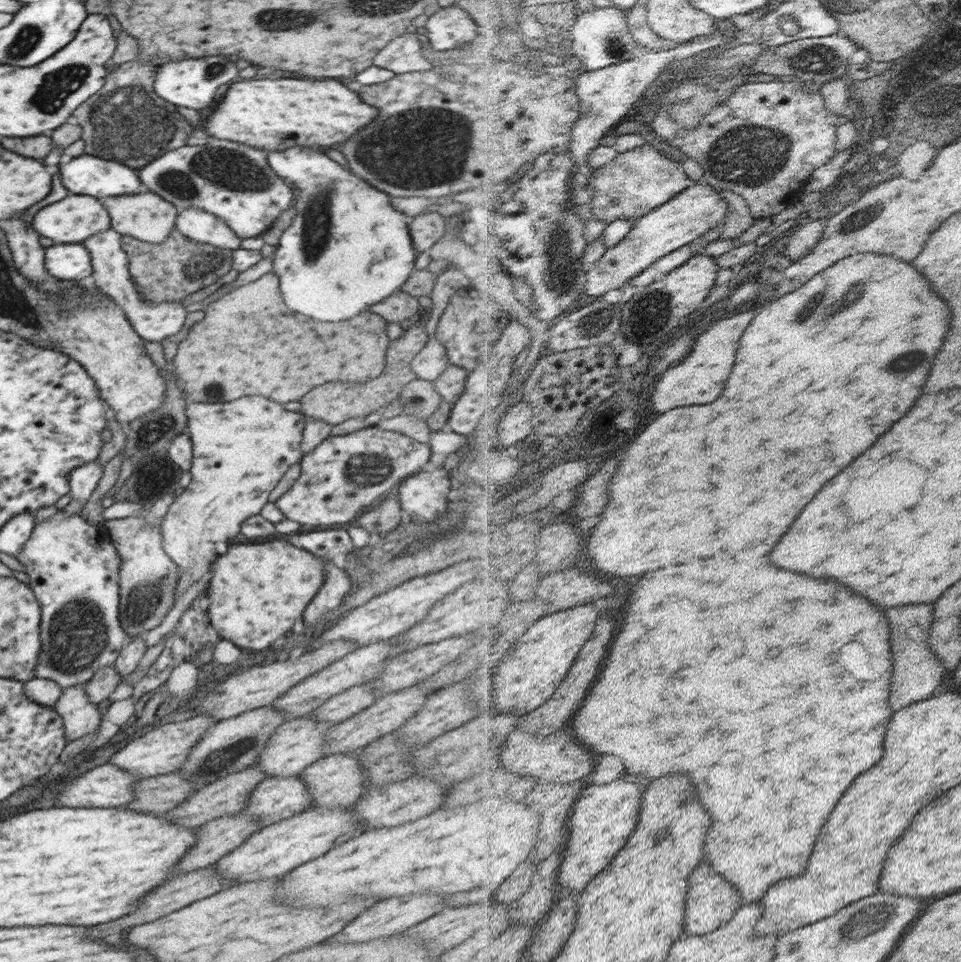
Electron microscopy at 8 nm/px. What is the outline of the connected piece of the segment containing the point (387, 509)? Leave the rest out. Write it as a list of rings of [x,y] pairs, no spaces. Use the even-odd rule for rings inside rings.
[[[394,490],[392,496],[385,497],[380,504],[365,510],[357,518],[358,526],[365,528],[371,534],[390,535],[401,522],[400,512],[402,512],[402,509],[398,490]]]

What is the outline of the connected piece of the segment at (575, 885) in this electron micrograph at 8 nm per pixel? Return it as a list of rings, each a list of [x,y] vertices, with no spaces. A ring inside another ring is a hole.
[[[628,780],[593,784],[584,790],[572,816],[572,832],[559,876],[560,886],[571,888],[578,894],[584,893],[589,884],[613,864],[638,830],[643,810],[642,800],[640,784]]]

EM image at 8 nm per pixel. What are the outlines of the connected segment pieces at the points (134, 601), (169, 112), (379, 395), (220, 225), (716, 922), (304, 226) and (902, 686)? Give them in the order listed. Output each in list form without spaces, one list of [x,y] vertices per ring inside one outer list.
[[[140,517],[106,520],[111,543],[121,558],[118,616],[128,638],[156,628],[167,615],[175,600],[175,590],[181,573],[179,566],[163,549],[161,525]]]
[[[140,59],[118,65],[105,76],[104,86],[76,109],[73,115],[82,128],[81,139],[86,140],[86,156],[102,156],[102,160],[118,160],[118,164],[142,168],[158,156],[187,145],[192,132],[190,124],[178,114],[178,108],[170,108],[170,104],[154,92],[157,69],[155,64],[142,64]]]
[[[422,317],[423,320],[418,322],[416,326],[412,326],[410,330],[406,330],[406,334],[404,336],[400,336],[397,340],[392,341],[389,344],[388,348],[388,358],[386,358],[386,368],[384,368],[384,372],[378,376],[378,378],[374,378],[374,380],[370,380],[370,382],[366,382],[366,384],[350,384],[350,382],[328,382],[328,384],[322,384],[322,386],[318,386],[318,388],[314,388],[314,390],[310,390],[304,398],[302,398],[302,414],[305,416],[307,422],[310,419],[323,420],[332,426],[336,424],[340,424],[344,422],[344,420],[348,420],[348,418],[364,418],[372,412],[375,411],[383,411],[386,407],[390,407],[394,405],[399,398],[402,389],[408,383],[412,382],[418,378],[417,374],[411,369],[410,363],[426,347],[426,343],[428,343],[428,334],[426,333],[424,321],[425,317]]]
[[[198,207],[178,211],[175,227],[189,239],[206,243],[217,251],[230,254],[240,248],[241,238],[226,222]]]
[[[708,860],[702,862],[702,868],[698,868],[698,872],[693,872],[690,884],[688,915],[686,915],[688,935],[702,936],[717,932],[719,928],[730,924],[738,909],[743,906],[741,892],[723,874],[714,870],[714,866]]]
[[[294,146],[284,152],[270,152],[268,164],[278,176],[288,178],[292,187],[298,188],[295,191],[298,198],[294,204],[297,214],[280,237],[271,270],[280,276],[280,292],[292,310],[322,322],[338,322],[354,318],[368,306],[401,290],[401,286],[416,270],[414,263],[418,252],[410,236],[411,219],[390,206],[390,195],[372,188],[362,178],[330,160],[326,154],[312,152],[310,148]]]
[[[928,602],[912,604],[910,608],[908,606],[900,606],[900,608],[890,608],[888,610],[890,622],[894,624],[892,641],[896,660],[896,675],[893,678],[894,696],[892,696],[892,704],[894,704],[896,712],[911,704],[929,699],[930,694],[936,690],[936,686],[941,683],[944,677],[945,668],[928,644],[933,612],[932,603]]]

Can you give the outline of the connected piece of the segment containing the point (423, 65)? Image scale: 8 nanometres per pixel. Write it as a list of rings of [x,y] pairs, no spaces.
[[[419,32],[402,33],[390,41],[386,48],[375,53],[372,64],[391,70],[395,74],[407,72],[428,72],[436,66],[422,51]]]

